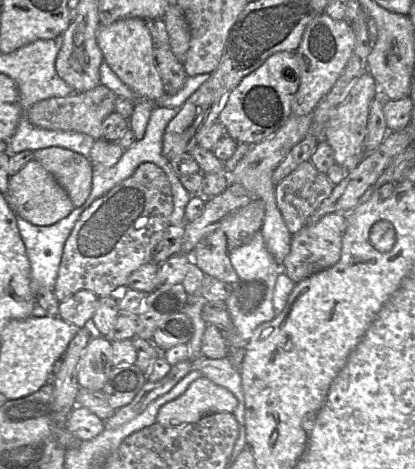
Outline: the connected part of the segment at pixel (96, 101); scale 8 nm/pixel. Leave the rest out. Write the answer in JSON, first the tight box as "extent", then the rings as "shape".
{"extent":[26,84,117,140],"shape":[[[99,84],[86,92],[73,93],[66,97],[52,97],[36,102],[27,109],[26,115],[36,127],[47,130],[81,132],[99,140],[102,139],[102,122],[114,112],[117,97],[113,91]]]}

